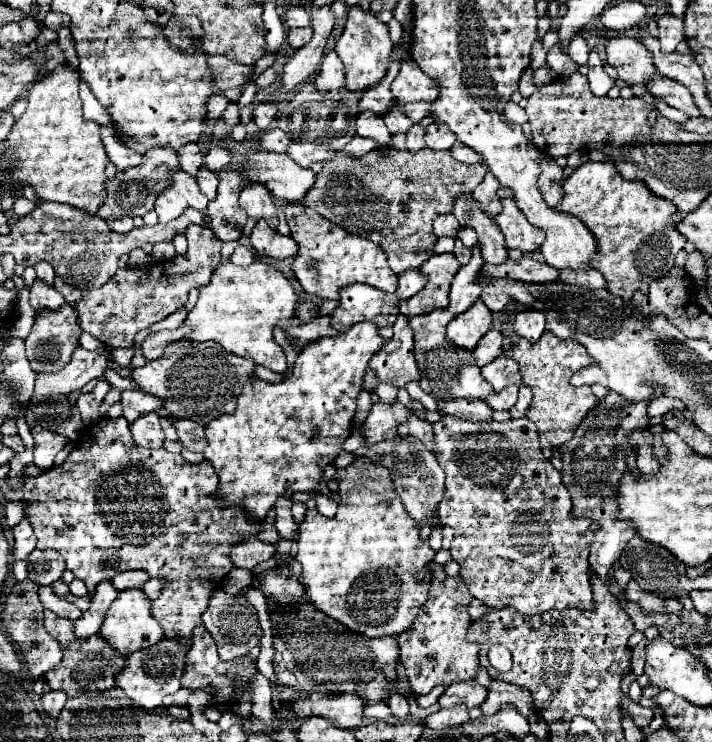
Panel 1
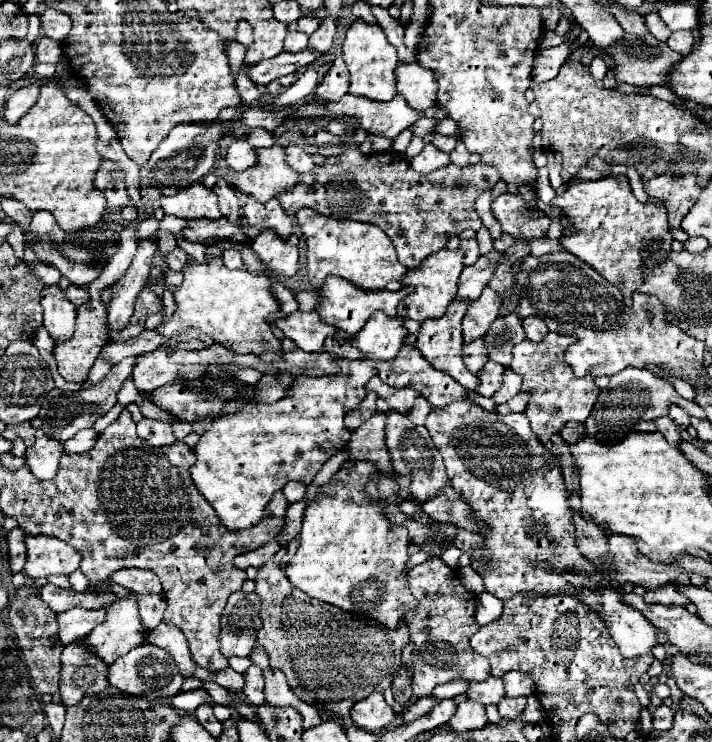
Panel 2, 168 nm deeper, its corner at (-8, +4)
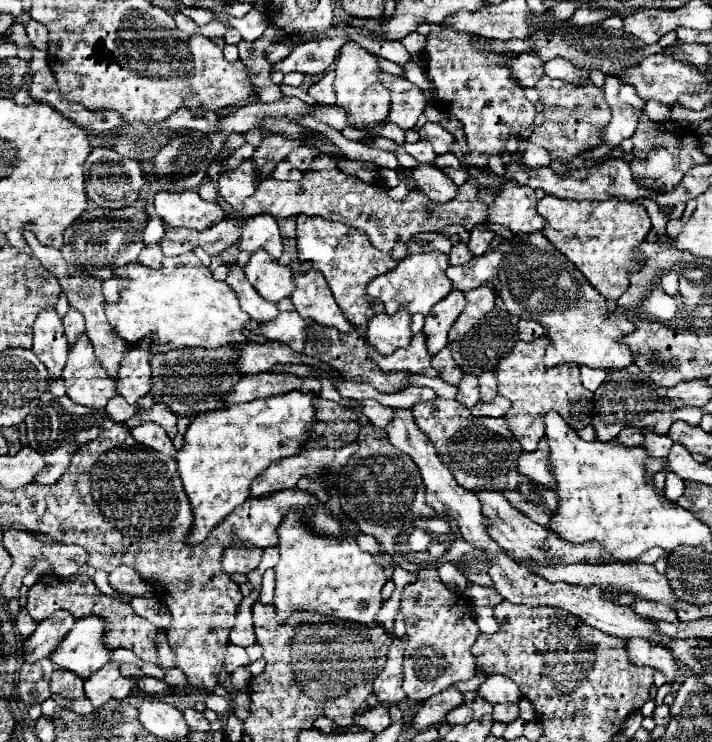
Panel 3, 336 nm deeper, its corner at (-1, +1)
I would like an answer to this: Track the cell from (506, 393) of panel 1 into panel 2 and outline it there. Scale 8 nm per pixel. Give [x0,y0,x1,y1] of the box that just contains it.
[492,369,522,403]

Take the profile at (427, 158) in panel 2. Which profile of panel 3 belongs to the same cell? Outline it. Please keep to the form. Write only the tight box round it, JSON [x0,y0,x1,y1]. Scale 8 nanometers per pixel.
[411,164,457,202]

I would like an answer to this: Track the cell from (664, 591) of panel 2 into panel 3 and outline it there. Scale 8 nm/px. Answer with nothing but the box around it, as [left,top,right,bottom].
[633,600,677,622]

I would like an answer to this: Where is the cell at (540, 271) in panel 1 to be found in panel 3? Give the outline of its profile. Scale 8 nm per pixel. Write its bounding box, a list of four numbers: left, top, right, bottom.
[425,290,465,354]

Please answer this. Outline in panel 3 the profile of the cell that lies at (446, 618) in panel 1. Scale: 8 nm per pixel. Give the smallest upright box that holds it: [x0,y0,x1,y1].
[399,568,479,700]

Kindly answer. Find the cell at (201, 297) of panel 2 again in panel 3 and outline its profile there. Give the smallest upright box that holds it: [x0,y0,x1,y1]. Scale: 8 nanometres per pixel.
[105,254,251,353]

